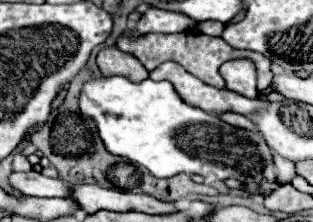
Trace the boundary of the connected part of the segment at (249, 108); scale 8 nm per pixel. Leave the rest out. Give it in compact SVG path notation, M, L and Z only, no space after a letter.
M162 64L154 72L150 72L152 80L170 80L180 92L180 98L186 100L192 106L198 106L206 112L214 112L220 116L226 110L250 116L256 110L264 108L264 104L270 104L266 98L246 98L238 92L232 92L228 88L218 90L214 86L204 84L190 72L186 72L180 64Z

